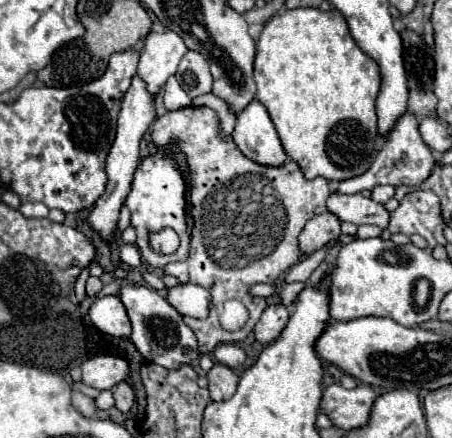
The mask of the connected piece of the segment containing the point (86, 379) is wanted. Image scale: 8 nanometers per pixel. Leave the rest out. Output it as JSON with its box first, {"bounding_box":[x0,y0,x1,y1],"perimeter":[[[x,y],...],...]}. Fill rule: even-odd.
{"bounding_box":[81,357,129,391],"perimeter":[[[91,357],[81,365],[81,381],[99,391],[115,387],[119,381],[127,379],[129,363],[121,357]]]}

